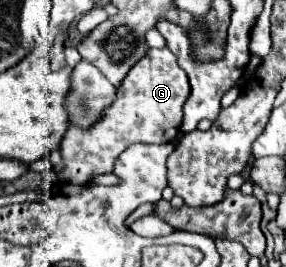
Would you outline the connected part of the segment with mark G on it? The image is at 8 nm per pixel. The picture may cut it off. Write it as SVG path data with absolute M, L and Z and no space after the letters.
M168 47L148 49L148 53L130 69L122 85L118 87L116 101L106 109L102 121L82 131L74 125L68 127L60 153L64 169L58 173L62 183L84 185L92 175L110 173L116 157L132 143L170 143L180 135L182 105L190 93L188 77L178 69L174 53Z

